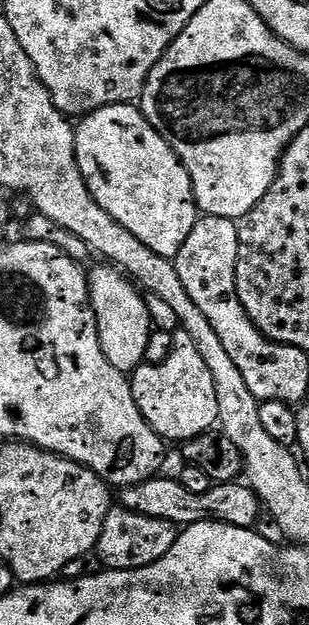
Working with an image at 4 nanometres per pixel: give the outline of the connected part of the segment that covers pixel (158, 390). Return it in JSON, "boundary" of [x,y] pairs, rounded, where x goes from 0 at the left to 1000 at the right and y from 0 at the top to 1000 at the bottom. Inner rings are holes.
{"boundary":[[[595,531],[566,534],[560,563],[547,563],[547,570],[534,576],[521,576],[521,582],[466,578],[463,584],[424,594],[417,610],[430,640],[443,640],[443,653],[456,659],[456,666],[482,678],[482,685],[495,685],[495,691],[508,691],[518,701],[544,709],[599,709],[615,701],[673,693],[709,674],[702,666],[702,614],[689,614],[689,600],[676,595],[676,587],[663,582],[650,563],[638,560],[615,538]]]}

